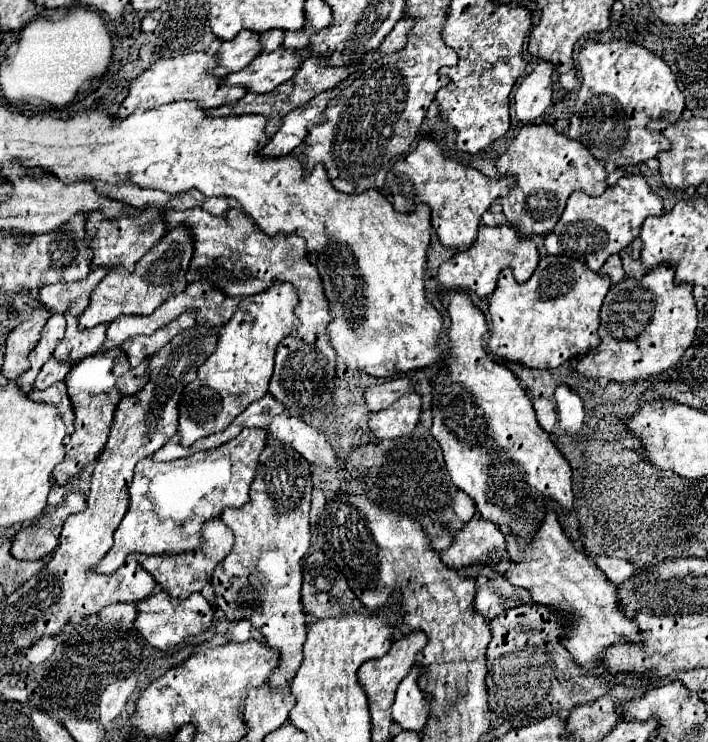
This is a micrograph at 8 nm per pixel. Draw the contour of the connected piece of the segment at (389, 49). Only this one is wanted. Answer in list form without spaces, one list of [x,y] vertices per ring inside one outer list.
[[[402,16],[396,22],[396,28],[392,28],[392,32],[382,40],[378,52],[380,54],[392,54],[392,52],[398,52],[400,48],[404,48],[410,28],[412,28],[412,18],[410,16]]]

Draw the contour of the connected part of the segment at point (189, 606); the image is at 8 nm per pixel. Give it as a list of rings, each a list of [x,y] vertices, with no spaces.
[[[158,590],[152,596],[146,596],[144,600],[136,602],[136,610],[138,610],[138,616],[134,620],[134,628],[148,640],[150,646],[164,652],[178,646],[184,638],[206,632],[212,626],[212,608],[200,592],[188,596],[184,602],[174,606],[170,596],[164,590]]]

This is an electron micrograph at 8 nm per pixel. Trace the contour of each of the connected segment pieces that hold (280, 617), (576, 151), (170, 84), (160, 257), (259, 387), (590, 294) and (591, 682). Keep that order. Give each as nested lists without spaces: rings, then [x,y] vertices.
[[[288,444],[266,446],[258,458],[250,500],[242,508],[226,508],[222,522],[234,532],[236,544],[222,560],[212,576],[216,604],[230,622],[250,620],[268,644],[280,650],[280,666],[270,676],[272,688],[292,684],[302,664],[302,646],[306,640],[306,614],[300,606],[302,564],[300,560],[310,548],[310,464]]]
[[[550,124],[522,126],[508,150],[496,160],[496,168],[504,176],[516,176],[514,188],[500,200],[508,222],[522,234],[548,234],[564,212],[566,200],[574,190],[600,196],[608,188],[606,170],[580,140],[572,140],[556,132]]]
[[[192,52],[192,54],[180,56],[180,58],[154,62],[148,70],[144,70],[132,82],[130,92],[118,110],[118,116],[126,118],[136,108],[158,108],[162,104],[170,104],[176,100],[196,100],[196,102],[202,102],[206,108],[216,108],[216,106],[224,106],[224,104],[232,104],[232,102],[240,100],[246,94],[244,88],[226,86],[224,78],[208,74],[208,70],[216,68],[216,64],[218,64],[218,58],[210,56],[206,52]]]
[[[174,228],[162,236],[162,240],[136,264],[136,270],[128,274],[124,268],[110,268],[104,280],[96,286],[92,292],[90,306],[86,312],[80,316],[78,326],[84,328],[94,328],[98,324],[110,324],[122,314],[142,314],[148,316],[152,314],[168,296],[180,294],[186,288],[186,272],[190,258],[194,254],[194,244],[190,240],[190,232],[186,228]]]
[[[294,286],[292,294],[288,294],[288,302],[284,298],[278,298],[276,294],[288,292],[286,288],[270,288],[268,292],[246,296],[232,320],[220,330],[216,352],[198,368],[194,386],[190,388],[190,392],[184,392],[180,400],[178,434],[182,438],[182,446],[192,446],[204,436],[226,430],[242,410],[266,396],[268,382],[272,378],[276,348],[288,334],[292,334],[300,326],[300,320],[296,320],[294,314],[294,308],[298,304]]]
[[[546,256],[540,260],[536,272],[528,282],[516,282],[512,276],[512,268],[504,268],[500,272],[496,290],[490,296],[490,320],[492,328],[488,332],[488,348],[492,354],[526,364],[528,368],[558,368],[568,358],[576,354],[586,354],[588,350],[600,344],[598,326],[600,326],[600,306],[604,296],[611,288],[608,276],[592,272],[584,260],[566,258],[566,256]]]
[[[522,604],[502,612],[490,622],[492,642],[488,644],[488,706],[506,720],[524,718],[538,722],[552,714],[568,714],[574,706],[594,702],[612,684],[590,676],[574,664],[568,650],[560,644],[564,620],[546,606]]]

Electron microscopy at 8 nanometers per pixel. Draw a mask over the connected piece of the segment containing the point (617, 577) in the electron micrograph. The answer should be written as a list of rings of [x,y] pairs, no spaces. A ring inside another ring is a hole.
[[[596,556],[595,562],[598,562],[598,566],[612,584],[622,584],[624,580],[628,580],[630,576],[634,576],[638,572],[638,568],[622,558],[615,556]]]

